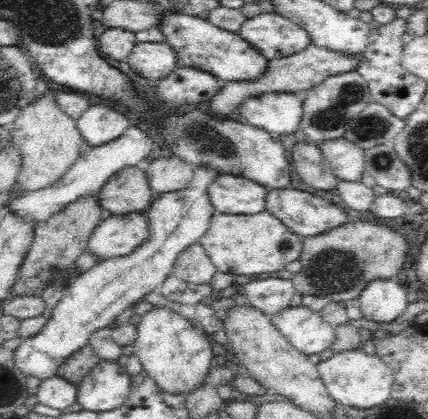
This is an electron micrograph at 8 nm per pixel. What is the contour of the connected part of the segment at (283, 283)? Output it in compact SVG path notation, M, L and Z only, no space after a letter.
M258 278L243 285L243 295L251 306L271 316L290 307L290 299L294 296L295 286L290 279Z

